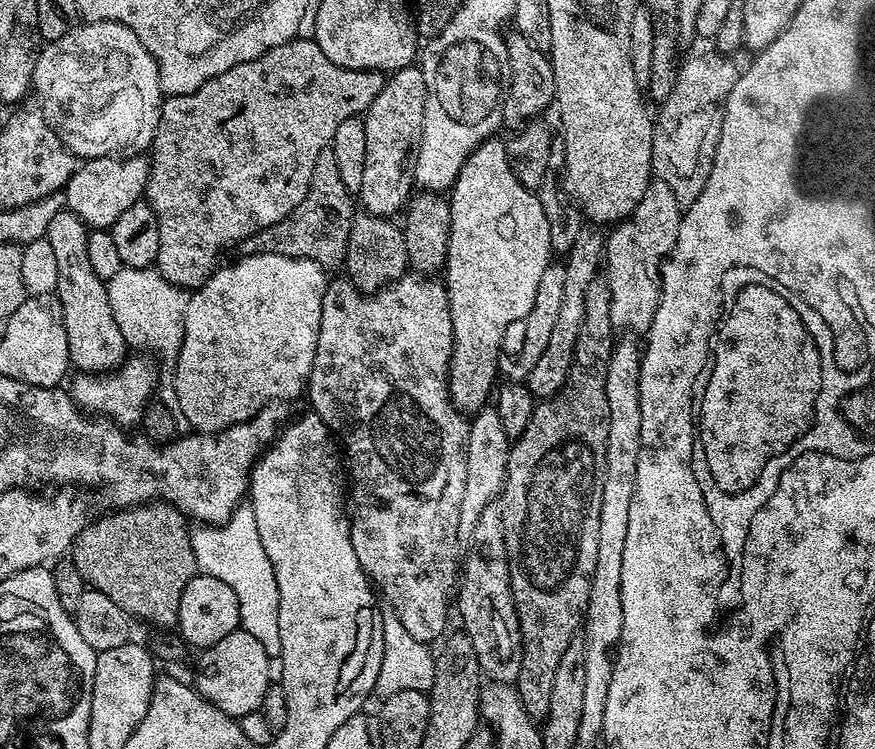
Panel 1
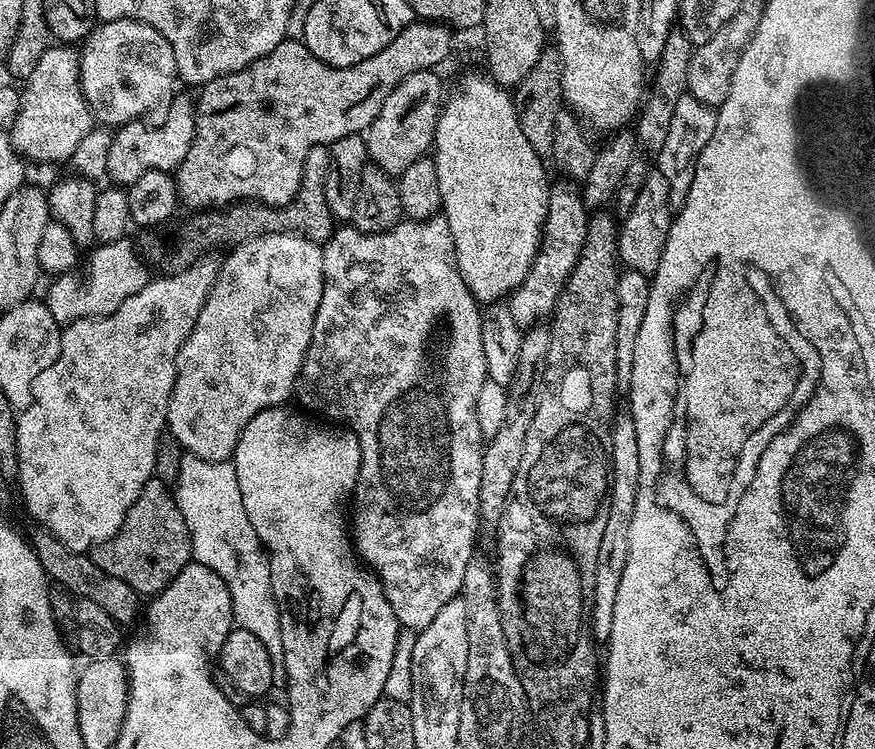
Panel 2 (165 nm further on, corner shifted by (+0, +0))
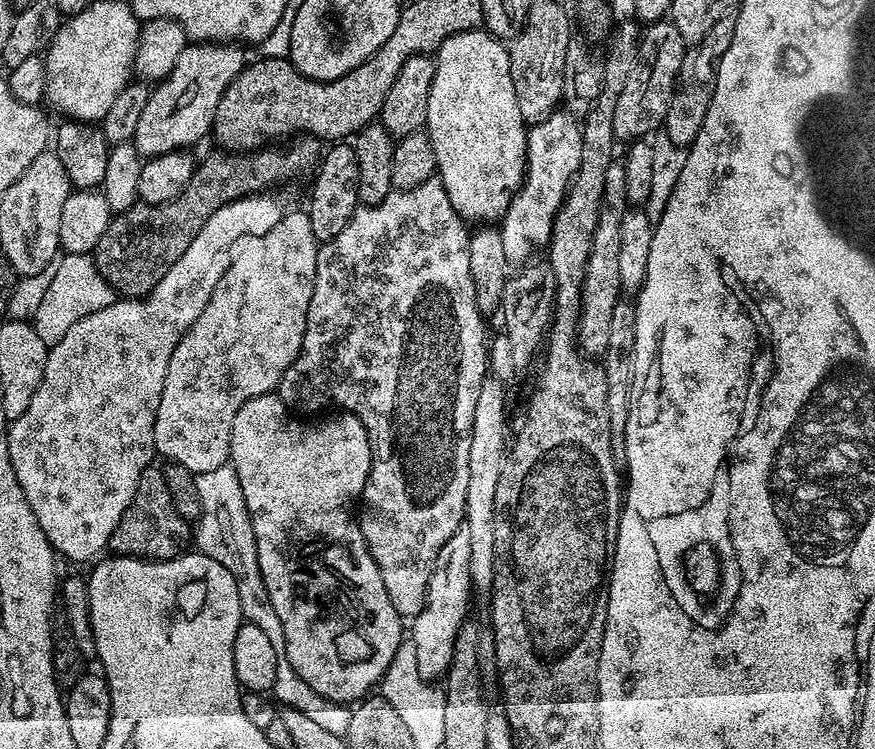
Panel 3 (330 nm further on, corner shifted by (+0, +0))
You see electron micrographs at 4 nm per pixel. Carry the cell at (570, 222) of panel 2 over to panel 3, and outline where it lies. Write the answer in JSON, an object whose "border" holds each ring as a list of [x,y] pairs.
{"border":[[[557,110],[542,122],[528,128],[528,141],[526,142],[526,166],[524,167],[524,181],[520,188],[513,192],[512,201],[502,219],[498,229],[502,238],[503,249],[509,265],[520,266],[529,261],[535,248],[543,249],[552,238],[554,218],[562,206],[564,196],[568,192],[568,183],[574,178],[578,166],[582,162],[582,134],[584,133],[581,121],[569,112]]]}

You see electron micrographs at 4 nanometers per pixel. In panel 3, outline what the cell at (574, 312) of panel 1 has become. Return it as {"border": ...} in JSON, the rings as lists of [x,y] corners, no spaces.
{"border":[[[671,19],[657,20],[643,29],[634,70],[630,70],[626,86],[622,86],[622,94],[618,94],[618,102],[614,106],[614,134],[617,141],[639,141],[647,137],[644,136],[647,132],[655,133],[663,125],[668,117],[672,95],[676,92],[676,79],[680,77],[685,51],[682,34],[678,34],[678,26],[674,26]]]}

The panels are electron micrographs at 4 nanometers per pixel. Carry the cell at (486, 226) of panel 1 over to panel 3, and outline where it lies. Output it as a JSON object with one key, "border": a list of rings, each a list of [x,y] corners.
{"border":[[[487,30],[459,32],[434,53],[436,73],[430,86],[426,131],[434,146],[436,171],[450,194],[450,206],[466,222],[496,222],[510,206],[512,194],[524,181],[528,128],[514,98],[514,82],[510,78],[508,48]]]}

